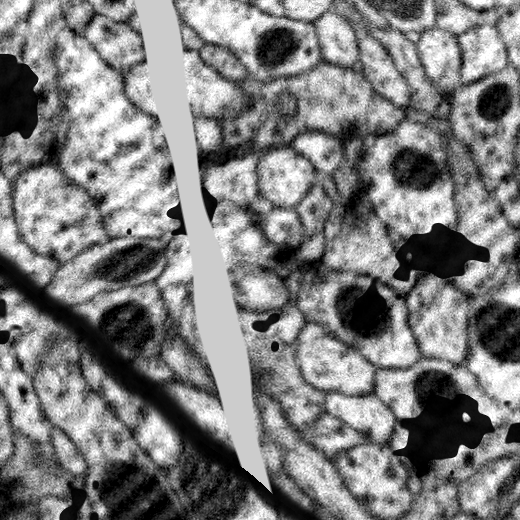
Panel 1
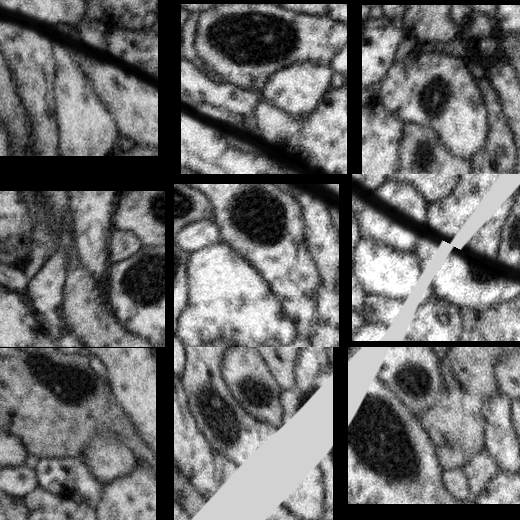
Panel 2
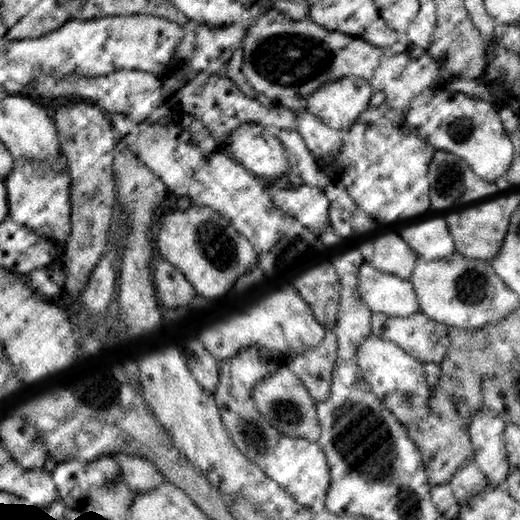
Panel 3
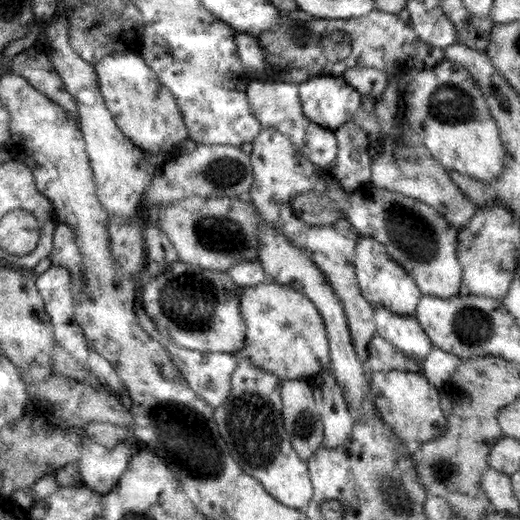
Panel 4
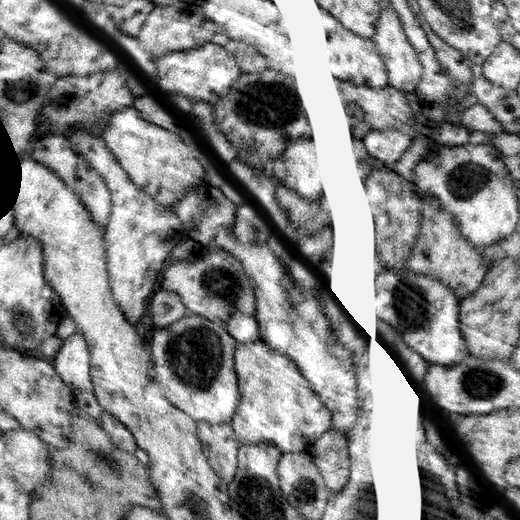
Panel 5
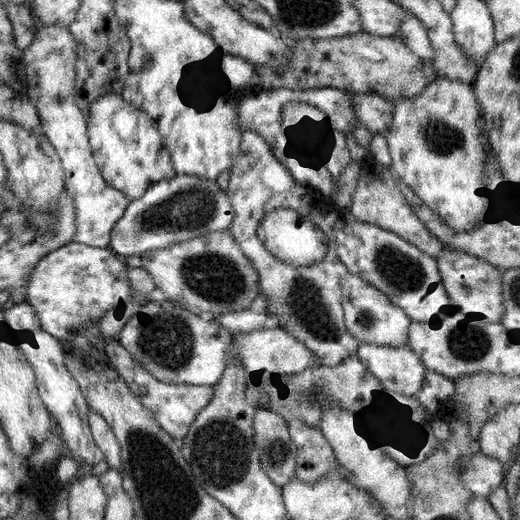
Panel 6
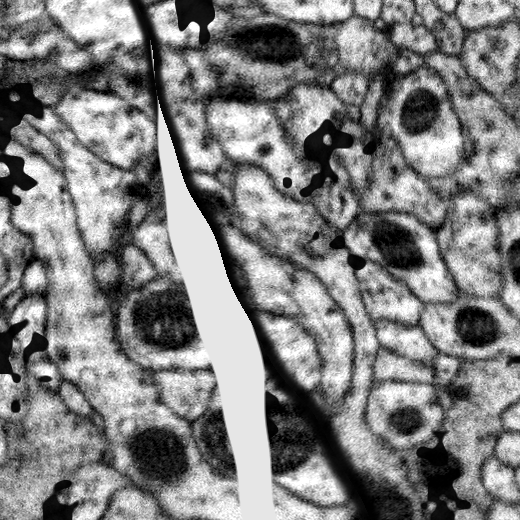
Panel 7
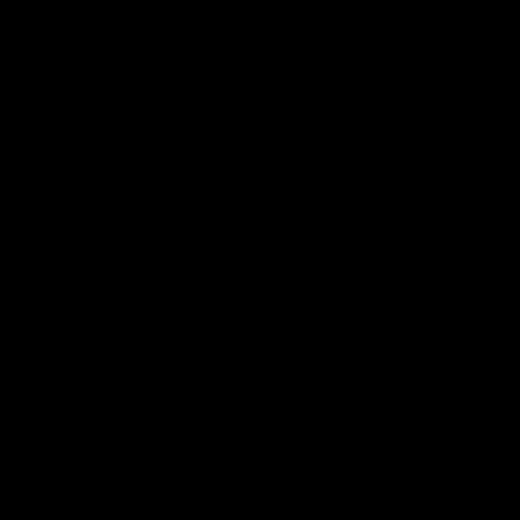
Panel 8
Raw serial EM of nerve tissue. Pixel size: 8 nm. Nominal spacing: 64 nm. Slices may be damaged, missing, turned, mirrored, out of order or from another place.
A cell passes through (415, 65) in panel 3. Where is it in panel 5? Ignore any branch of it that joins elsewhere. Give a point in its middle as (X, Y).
(387, 146)

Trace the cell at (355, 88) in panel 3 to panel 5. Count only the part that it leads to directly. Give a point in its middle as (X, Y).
(310, 168)

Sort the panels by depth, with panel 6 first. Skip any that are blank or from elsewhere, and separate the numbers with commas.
6, 1, 4, 7, 5, 2, 3

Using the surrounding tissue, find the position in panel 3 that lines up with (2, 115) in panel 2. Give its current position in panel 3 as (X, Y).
(58, 181)

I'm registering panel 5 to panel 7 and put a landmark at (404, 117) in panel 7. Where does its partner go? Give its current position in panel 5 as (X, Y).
(451, 183)

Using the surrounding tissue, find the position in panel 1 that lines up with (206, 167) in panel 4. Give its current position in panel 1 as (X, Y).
(118, 259)

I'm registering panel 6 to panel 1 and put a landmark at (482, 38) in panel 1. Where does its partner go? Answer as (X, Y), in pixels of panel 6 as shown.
(512, 2)

